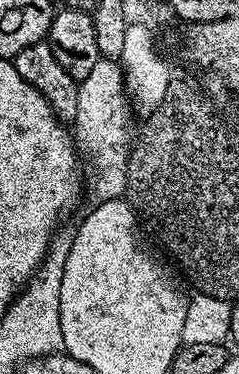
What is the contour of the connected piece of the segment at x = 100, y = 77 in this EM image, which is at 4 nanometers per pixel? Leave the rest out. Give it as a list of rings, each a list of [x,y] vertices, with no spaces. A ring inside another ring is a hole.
[[[112,59],[94,63],[90,75],[78,83],[78,115],[74,122],[76,148],[86,166],[89,202],[95,197],[112,197],[112,193],[120,193],[120,185],[124,185],[124,137],[128,137],[128,124],[133,120],[134,110],[124,88],[119,64]]]

